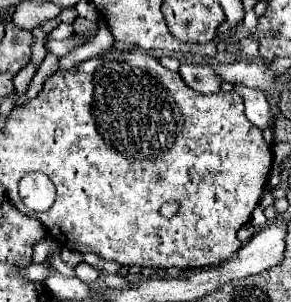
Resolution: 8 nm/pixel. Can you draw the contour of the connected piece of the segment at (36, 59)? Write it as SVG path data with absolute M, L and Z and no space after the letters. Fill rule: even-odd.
M39 28L34 29L32 33L36 38L36 42L32 44L32 62L34 62L36 68L38 68L38 66L42 64L42 60L46 58L46 54L48 54L45 48L47 34Z

